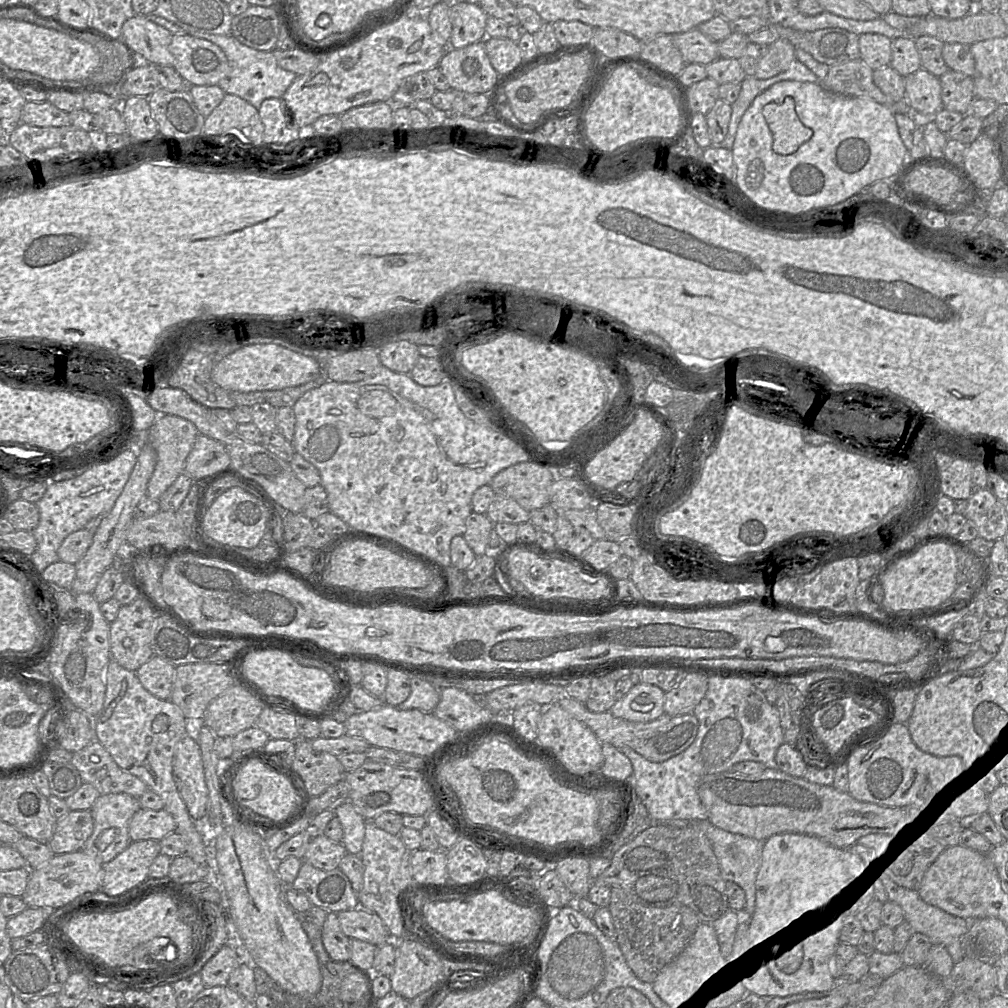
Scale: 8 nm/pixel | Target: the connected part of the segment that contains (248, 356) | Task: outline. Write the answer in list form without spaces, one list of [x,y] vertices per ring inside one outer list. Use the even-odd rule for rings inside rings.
[[[277,344],[246,345],[218,361],[211,380],[227,391],[256,392],[282,390],[315,380],[320,373],[318,362],[309,356]]]

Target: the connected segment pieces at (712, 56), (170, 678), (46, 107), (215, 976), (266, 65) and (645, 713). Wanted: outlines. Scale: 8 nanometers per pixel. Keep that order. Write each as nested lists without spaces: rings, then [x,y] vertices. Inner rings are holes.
[[[697,28],[672,34],[672,41],[685,63],[707,66],[719,58],[718,43],[702,34]]]
[[[153,656],[138,670],[136,676],[152,695],[160,700],[170,700],[175,679],[175,666],[159,656]]]
[[[48,100],[45,102],[26,102],[21,112],[21,122],[37,127],[71,125],[69,113],[58,109]]]
[[[224,945],[200,971],[204,987],[226,986],[231,972],[239,965],[237,954]]]
[[[191,31],[191,36],[201,38],[217,45],[224,52],[228,62],[228,74],[218,82],[225,94],[236,95],[249,102],[257,110],[269,98],[281,98],[297,75],[281,68],[272,51],[259,51],[240,43],[232,35],[213,35]]]
[[[633,684],[630,691],[611,707],[613,716],[633,722],[649,722],[664,714],[665,692],[652,684]]]

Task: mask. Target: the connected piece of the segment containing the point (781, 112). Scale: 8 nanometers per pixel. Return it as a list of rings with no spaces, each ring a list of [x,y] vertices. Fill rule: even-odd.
[[[792,97],[784,98],[782,103],[768,103],[763,107],[762,114],[772,133],[772,149],[777,154],[795,152],[813,135],[812,129],[800,121]]]

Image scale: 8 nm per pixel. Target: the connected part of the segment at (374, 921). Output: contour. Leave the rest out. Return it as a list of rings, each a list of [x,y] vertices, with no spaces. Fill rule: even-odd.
[[[361,907],[337,913],[342,932],[350,939],[381,945],[391,940],[382,919]]]

